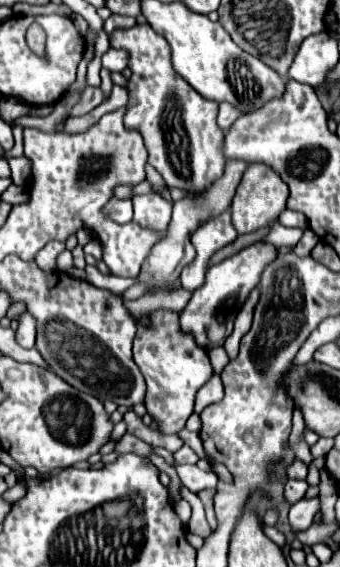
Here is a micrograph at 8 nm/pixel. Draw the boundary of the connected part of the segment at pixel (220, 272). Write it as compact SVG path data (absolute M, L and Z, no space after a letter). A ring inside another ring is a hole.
M255 242L255 244L247 246L247 248L243 248L241 252L237 252L235 256L231 256L231 258L227 258L227 260L215 264L213 268L209 268L203 286L193 292L191 300L187 302L187 306L185 306L185 308L181 310L181 314L179 314L181 332L191 334L193 340L195 340L201 348L205 348L205 350L211 350L211 348L215 348L215 346L221 346L221 344L225 342L225 338L233 332L233 320L235 320L239 308L241 308L243 302L247 300L249 292L259 284L265 266L271 264L271 262L277 258L277 254L279 254L277 246L267 244L267 242L263 242L263 244L261 244L261 242ZM213 322L219 322L219 324L223 326L223 328L221 328L221 330L223 330L223 336L221 336L221 340L217 340L217 342L213 342L213 340L211 340L211 334L209 334Z

